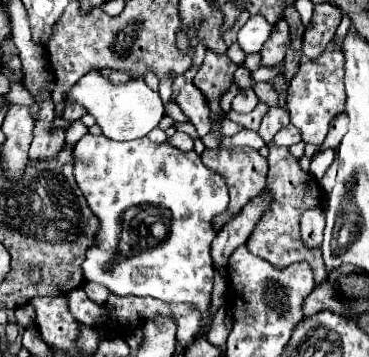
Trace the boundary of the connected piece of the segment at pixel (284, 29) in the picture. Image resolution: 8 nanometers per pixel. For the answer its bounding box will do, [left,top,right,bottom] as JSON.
[260,17,290,65]

